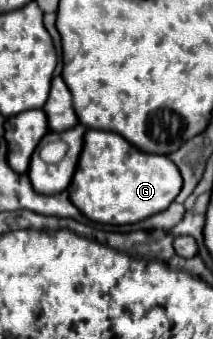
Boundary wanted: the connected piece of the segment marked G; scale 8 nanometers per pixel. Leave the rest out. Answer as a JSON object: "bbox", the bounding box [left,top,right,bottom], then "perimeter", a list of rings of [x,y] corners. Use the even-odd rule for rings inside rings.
{"bbox":[68,129,180,225],"perimeter":[[[88,129],[68,193],[70,201],[74,201],[90,221],[126,225],[166,209],[180,193],[180,187],[180,171],[166,155],[142,153],[116,133]]]}

